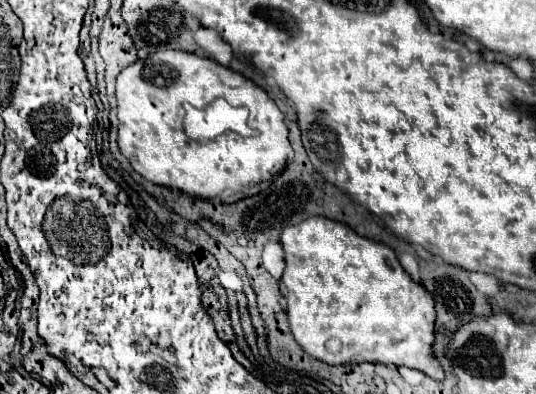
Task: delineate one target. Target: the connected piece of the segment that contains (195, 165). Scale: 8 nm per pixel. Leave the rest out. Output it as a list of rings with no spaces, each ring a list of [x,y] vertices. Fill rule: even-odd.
[[[164,50],[164,52],[150,54],[146,60],[136,60],[132,66],[124,68],[116,78],[116,102],[118,102],[118,120],[120,120],[118,148],[122,156],[128,158],[130,166],[148,182],[166,186],[166,188],[176,188],[194,198],[232,204],[246,196],[254,196],[266,190],[268,180],[276,172],[280,172],[294,154],[288,142],[284,116],[274,104],[274,100],[262,88],[258,88],[252,80],[244,78],[242,74],[210,58],[198,58],[196,54],[188,54],[188,52]],[[216,98],[224,98],[232,106],[246,104],[250,110],[250,128],[256,128],[260,134],[246,138],[246,136],[230,132],[230,134],[222,134],[220,138],[212,142],[190,140],[182,128],[182,118],[186,114],[182,110],[182,104],[188,102],[192,106],[208,106]]]

